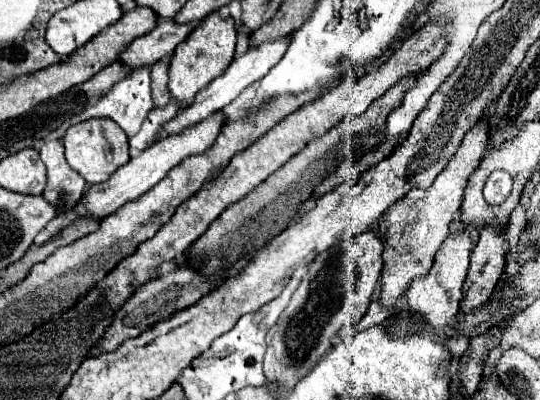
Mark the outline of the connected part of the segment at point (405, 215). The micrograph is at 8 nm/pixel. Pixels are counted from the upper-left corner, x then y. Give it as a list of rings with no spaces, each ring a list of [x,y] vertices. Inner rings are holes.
[[[487,115],[481,119],[463,139],[459,151],[449,159],[447,167],[437,175],[429,189],[413,189],[395,205],[391,205],[379,219],[379,233],[383,241],[383,271],[381,271],[381,293],[379,303],[387,309],[395,309],[399,297],[403,297],[415,281],[431,269],[431,261],[447,239],[453,217],[459,213],[463,193],[471,173],[487,151]]]

